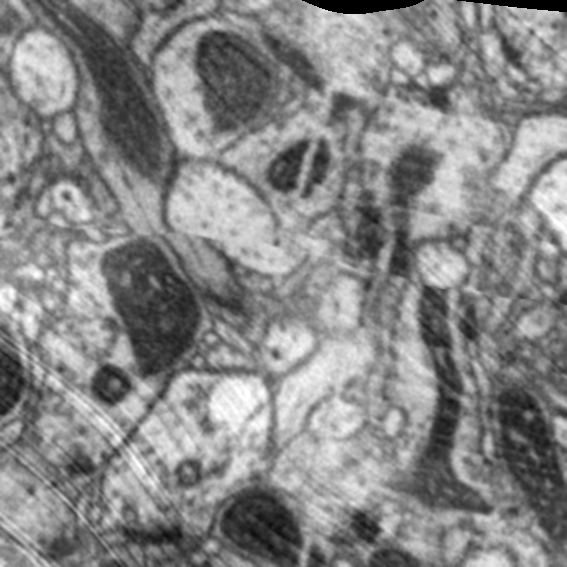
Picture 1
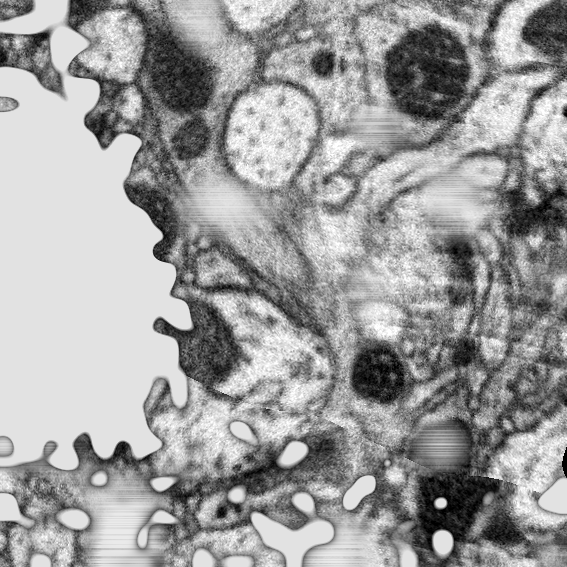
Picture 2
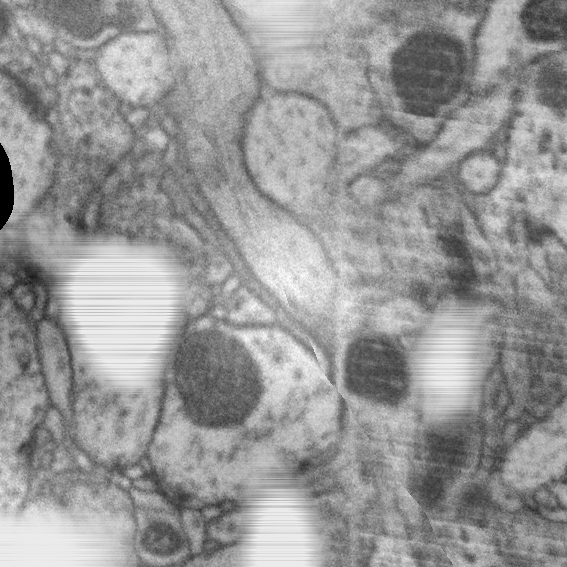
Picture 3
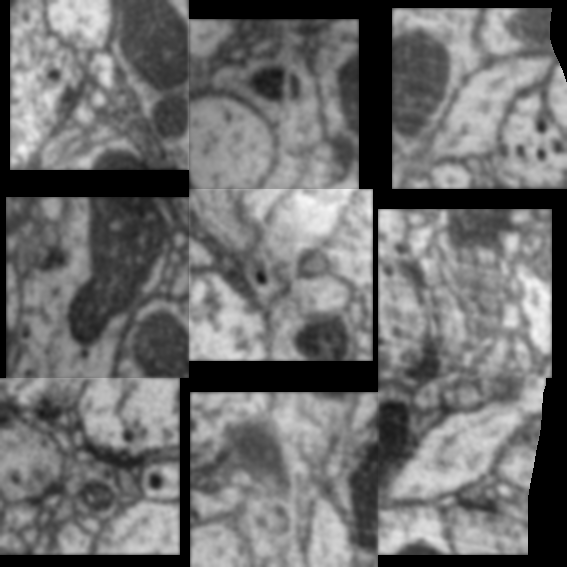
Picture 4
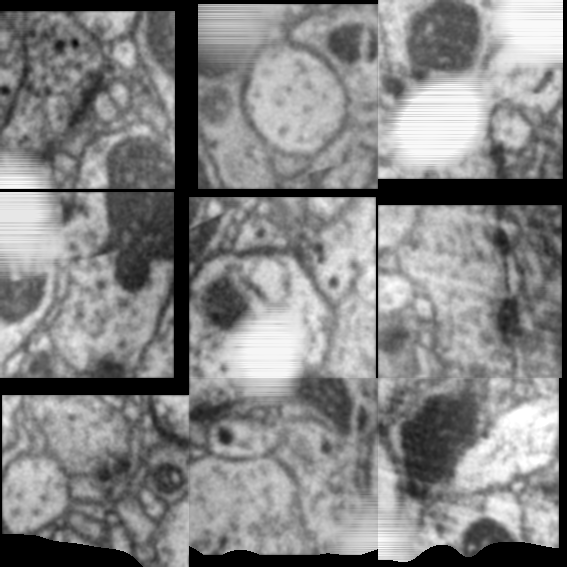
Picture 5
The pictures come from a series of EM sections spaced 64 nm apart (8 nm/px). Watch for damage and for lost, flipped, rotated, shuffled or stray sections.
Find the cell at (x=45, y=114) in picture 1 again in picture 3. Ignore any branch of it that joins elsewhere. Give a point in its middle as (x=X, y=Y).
(x=142, y=68)

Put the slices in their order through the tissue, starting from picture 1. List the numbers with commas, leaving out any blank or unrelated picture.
1, 5, 4, 2, 3

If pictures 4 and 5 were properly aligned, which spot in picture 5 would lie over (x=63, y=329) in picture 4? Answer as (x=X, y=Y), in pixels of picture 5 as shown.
(x=112, y=274)

